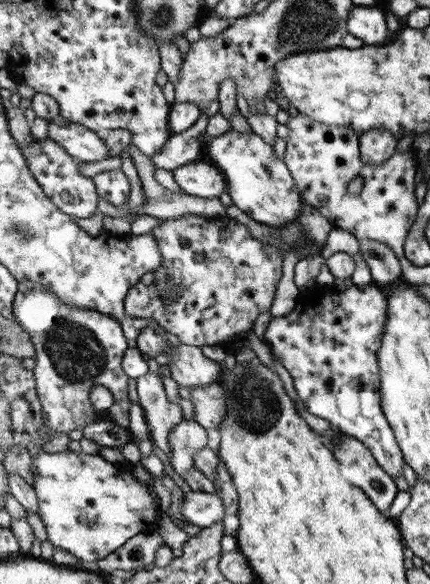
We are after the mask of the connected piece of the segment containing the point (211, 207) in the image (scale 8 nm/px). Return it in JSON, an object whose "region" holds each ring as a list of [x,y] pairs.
{"region":[[[130,144],[125,151],[131,155],[135,167],[137,168],[143,185],[143,197],[145,197],[145,204],[141,204],[136,211],[128,210],[129,213],[127,213],[127,215],[131,215],[132,222],[141,216],[151,216],[159,220],[178,219],[186,214],[201,215],[207,218],[226,217],[228,208],[221,202],[219,197],[205,199],[195,197],[194,195],[184,194],[181,191],[172,192],[171,190],[167,190],[162,183],[159,183],[158,180],[154,178],[155,167],[150,158],[145,156],[141,151],[139,151],[139,149],[135,148],[135,145],[132,144]]]}

